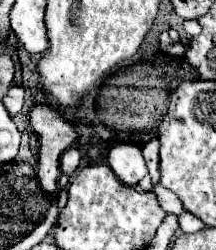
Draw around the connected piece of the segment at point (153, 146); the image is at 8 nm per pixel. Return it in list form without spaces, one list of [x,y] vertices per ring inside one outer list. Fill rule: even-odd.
[[[151,139],[149,143],[143,145],[141,153],[143,153],[143,159],[147,163],[147,169],[149,169],[149,175],[151,175],[153,183],[157,183],[159,181],[159,169],[157,169],[159,167],[159,141]]]

